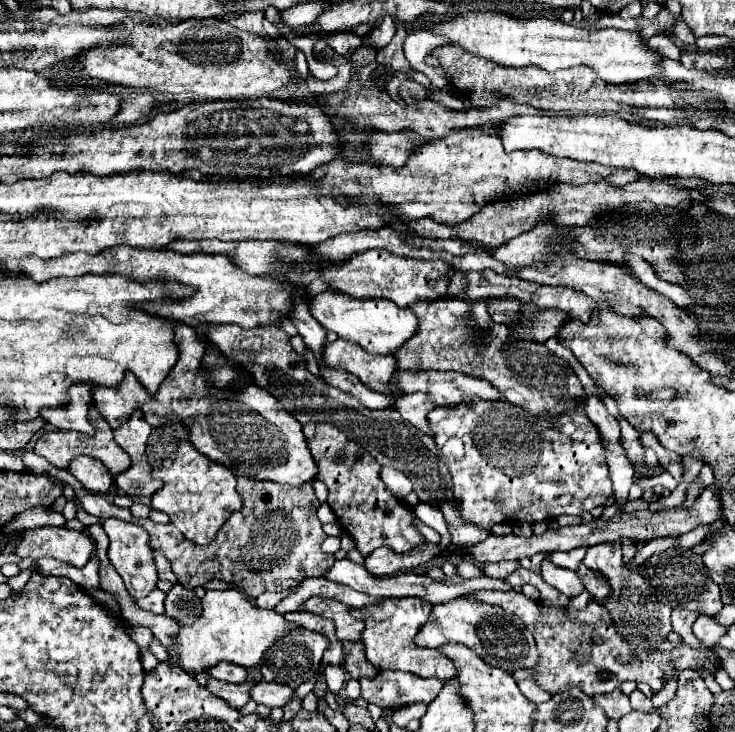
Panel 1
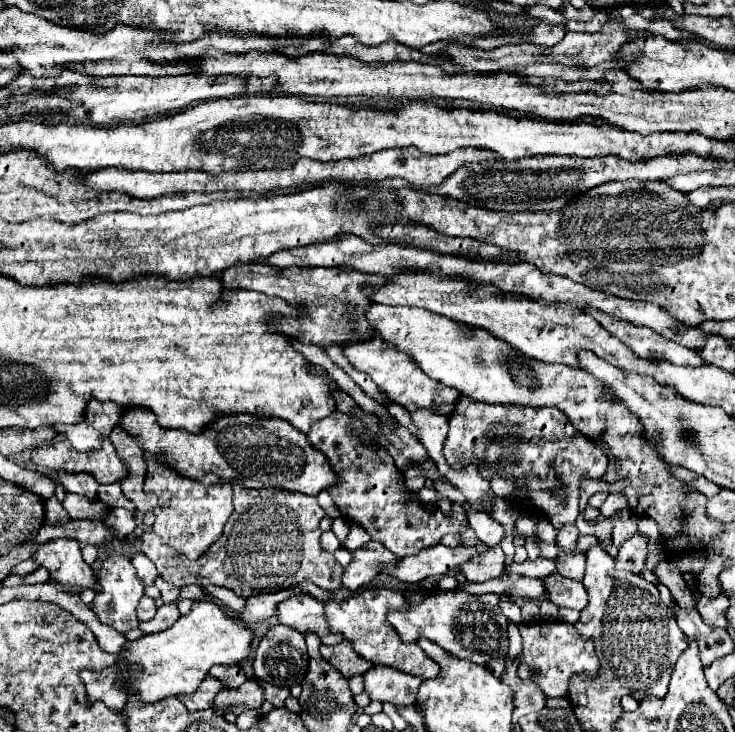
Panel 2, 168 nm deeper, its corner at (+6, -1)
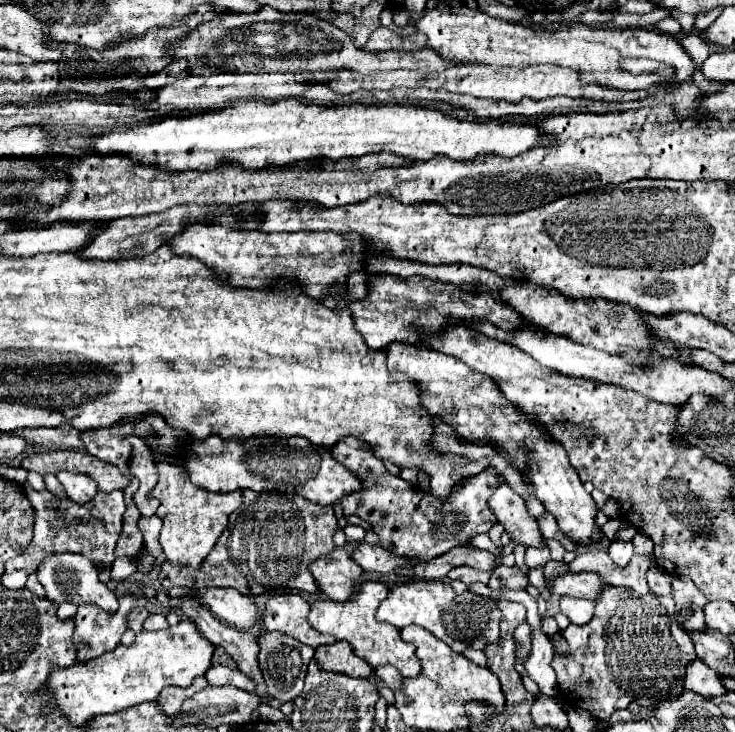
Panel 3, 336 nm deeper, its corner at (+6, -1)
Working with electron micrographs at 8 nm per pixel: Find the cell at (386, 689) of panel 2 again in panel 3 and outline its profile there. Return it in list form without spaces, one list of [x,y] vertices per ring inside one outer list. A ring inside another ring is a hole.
[[[379,666],[375,668],[375,674],[379,680],[383,680],[383,684],[387,688],[391,688],[393,692],[401,688],[401,682],[403,682],[403,676],[393,668],[393,666]]]

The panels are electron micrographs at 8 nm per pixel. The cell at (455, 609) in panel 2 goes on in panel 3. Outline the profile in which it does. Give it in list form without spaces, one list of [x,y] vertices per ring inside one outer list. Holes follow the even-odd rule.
[[[415,578],[409,584],[391,586],[389,596],[381,602],[375,618],[379,622],[393,624],[399,630],[403,630],[405,626],[417,624],[429,630],[435,638],[449,644],[451,650],[459,654],[465,652],[467,648],[485,650],[489,644],[495,644],[497,640],[501,640],[501,632],[499,632],[501,610],[497,610],[495,598],[479,596],[469,590],[463,594],[455,594],[447,582],[437,582],[437,580]]]

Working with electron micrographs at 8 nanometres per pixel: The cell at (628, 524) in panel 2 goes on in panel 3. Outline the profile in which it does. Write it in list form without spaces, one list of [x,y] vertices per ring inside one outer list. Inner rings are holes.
[[[627,542],[627,544],[611,544],[607,552],[609,552],[609,556],[613,558],[613,562],[617,566],[627,566],[627,562],[633,556],[633,544],[631,542]]]

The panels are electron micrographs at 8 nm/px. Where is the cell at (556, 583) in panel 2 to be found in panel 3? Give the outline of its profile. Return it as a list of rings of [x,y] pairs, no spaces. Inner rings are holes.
[[[561,598],[561,612],[573,622],[573,624],[587,624],[593,618],[593,600],[583,598]]]

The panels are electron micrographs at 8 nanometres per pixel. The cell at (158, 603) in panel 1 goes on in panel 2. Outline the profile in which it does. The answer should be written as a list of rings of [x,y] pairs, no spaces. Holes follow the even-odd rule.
[[[143,596],[141,602],[139,602],[139,608],[137,608],[137,620],[143,622],[143,620],[151,620],[157,612],[157,606],[155,606],[155,600]]]

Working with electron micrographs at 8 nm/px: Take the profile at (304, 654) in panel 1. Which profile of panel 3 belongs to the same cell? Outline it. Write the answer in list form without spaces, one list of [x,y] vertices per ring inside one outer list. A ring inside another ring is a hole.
[[[265,632],[263,636],[259,636],[259,668],[267,682],[269,694],[281,702],[291,702],[301,694],[311,658],[313,658],[313,648],[297,642],[297,638],[293,636],[281,632]]]

